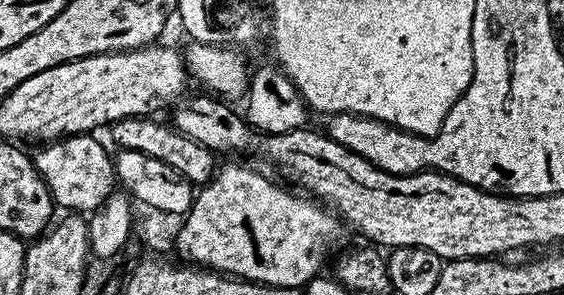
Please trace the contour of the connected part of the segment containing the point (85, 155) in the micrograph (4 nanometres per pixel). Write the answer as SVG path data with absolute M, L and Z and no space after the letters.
M91 133L69 135L48 142L39 152L34 152L33 162L40 177L45 181L51 198L60 208L71 213L90 213L116 190L117 176L112 152L107 152Z

